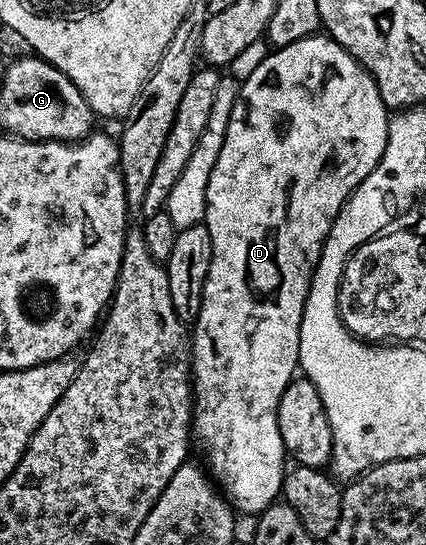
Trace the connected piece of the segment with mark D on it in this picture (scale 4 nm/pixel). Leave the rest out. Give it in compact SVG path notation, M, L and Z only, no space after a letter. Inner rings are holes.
M313 34L306 38L302 38L298 42L290 42L290 46L286 46L285 48L269 51L265 60L258 63L258 68L254 70L254 74L251 74L250 77L246 78L239 85L239 92L236 101L233 104L233 110L230 111L229 122L226 126L225 141L220 144L217 161L214 162L214 170L210 170L210 182L206 186L206 202L208 203L208 208L204 211L202 222L208 227L208 233L212 239L212 261L210 262L210 270L206 274L202 306L198 310L198 318L190 328L190 347L192 349L192 399L194 401L192 427L190 432L194 437L195 443L197 440L197 442L204 447L205 454L208 455L208 464L206 463L206 468L210 473L211 479L215 481L219 491L223 493L228 503L232 505L237 513L253 512L253 514L259 514L265 512L269 506L277 503L278 497L281 495L284 487L284 477L286 475L286 467L284 468L286 453L284 451L284 443L282 442L282 434L278 434L278 402L282 398L282 390L286 390L286 386L294 379L298 372L298 365L300 363L300 327L302 326L302 314L304 313L304 307L306 306L306 298L308 297L308 291L312 285L312 275L316 272L316 267L320 261L320 255L324 249L326 238L330 234L330 230L334 226L338 214L344 209L344 203L351 198L354 189L367 178L370 174L370 170L374 170L374 166L378 166L378 162L386 150L389 119L389 109L385 108L382 98L378 94L378 86L374 82L374 78L346 51L346 49L342 46L338 46L338 42L334 42L331 36L327 34Z

